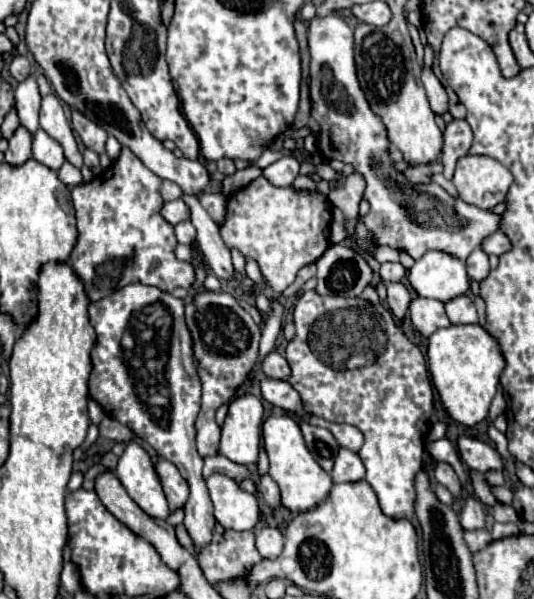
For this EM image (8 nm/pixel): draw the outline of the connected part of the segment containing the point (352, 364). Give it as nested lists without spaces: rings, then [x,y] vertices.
[[[314,290],[312,292],[306,292],[304,296],[298,298],[296,306],[294,306],[294,324],[296,324],[296,338],[292,342],[288,342],[288,348],[286,348],[286,360],[292,368],[292,376],[290,376],[290,384],[292,388],[300,394],[306,410],[314,416],[320,416],[328,422],[344,422],[344,424],[352,424],[356,426],[362,434],[364,434],[364,446],[362,450],[358,452],[358,456],[362,458],[364,466],[366,466],[366,480],[368,484],[374,488],[374,492],[378,494],[378,500],[380,500],[380,506],[382,506],[382,512],[392,516],[392,518],[412,518],[414,516],[414,482],[412,478],[416,476],[416,472],[420,470],[422,466],[422,454],[424,454],[424,440],[428,438],[428,432],[430,432],[430,416],[432,416],[432,410],[434,410],[434,392],[432,392],[432,384],[430,384],[430,378],[428,378],[428,370],[426,370],[426,360],[420,352],[420,348],[416,344],[412,344],[408,340],[408,336],[394,324],[394,318],[390,314],[390,310],[386,310],[380,302],[378,304],[372,304],[372,302],[366,302],[362,298],[342,298],[342,296],[320,296],[316,294]]]

